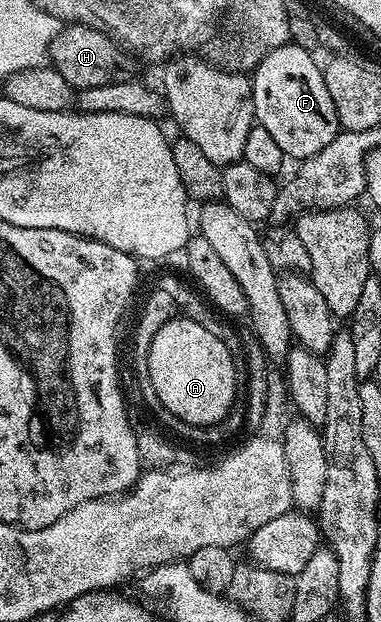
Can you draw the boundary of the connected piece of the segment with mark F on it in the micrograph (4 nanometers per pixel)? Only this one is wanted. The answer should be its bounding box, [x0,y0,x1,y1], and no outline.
[250,43,341,159]

